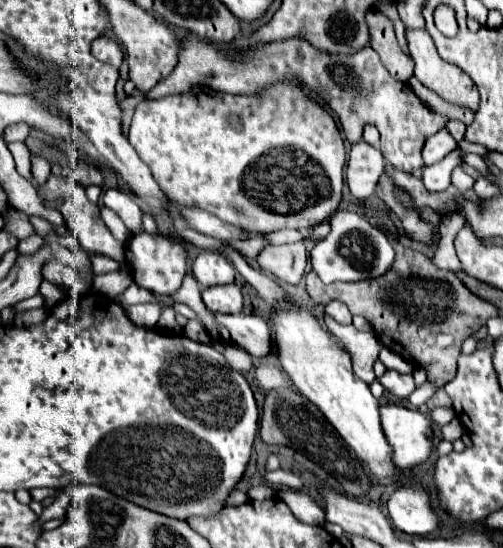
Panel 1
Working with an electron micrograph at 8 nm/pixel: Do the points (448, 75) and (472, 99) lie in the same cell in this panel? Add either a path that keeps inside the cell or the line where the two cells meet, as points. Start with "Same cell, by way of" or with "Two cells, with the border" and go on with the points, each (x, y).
Same cell, by way of (457, 87)

